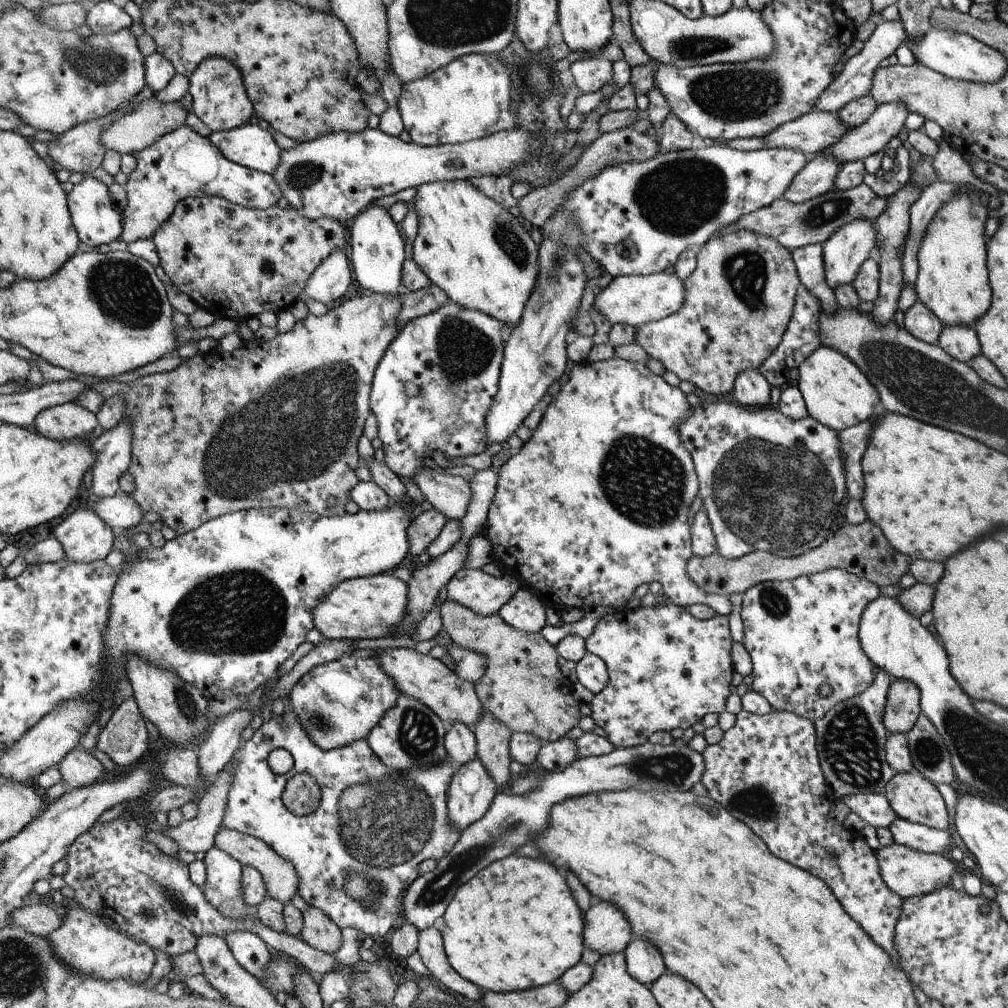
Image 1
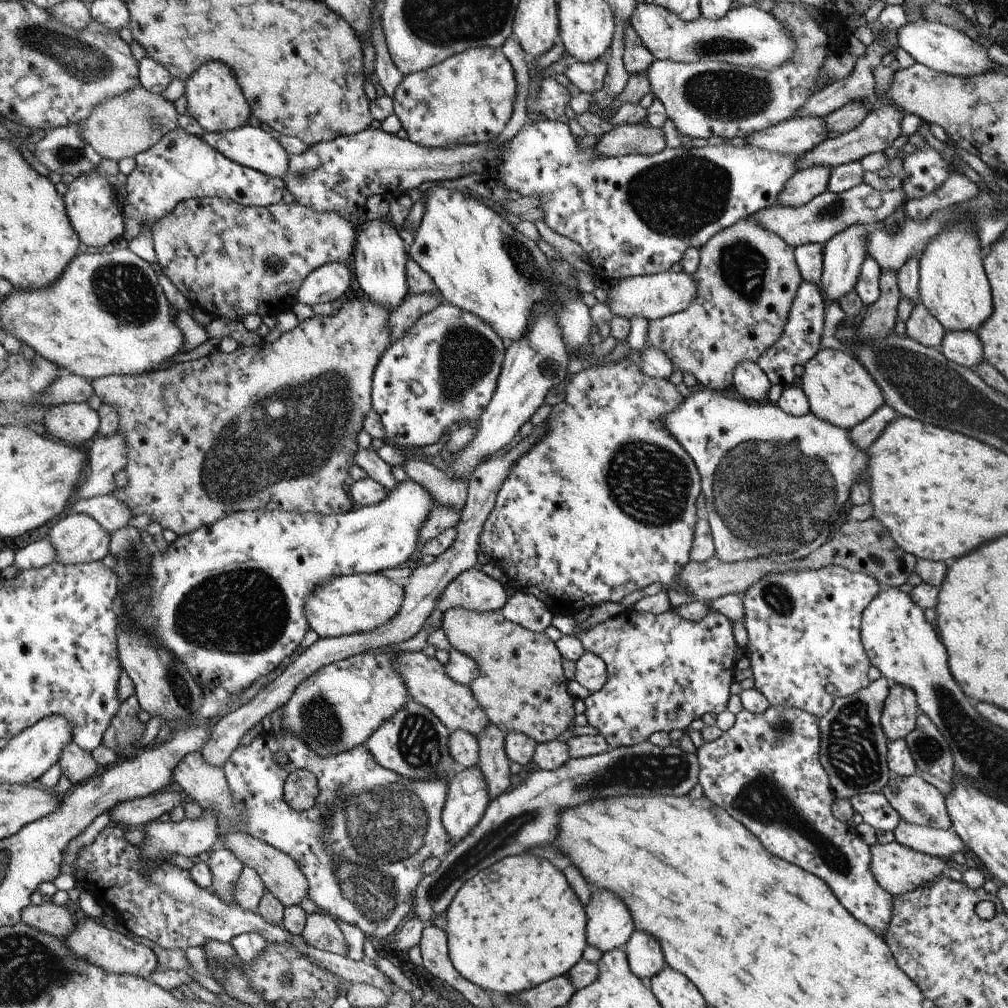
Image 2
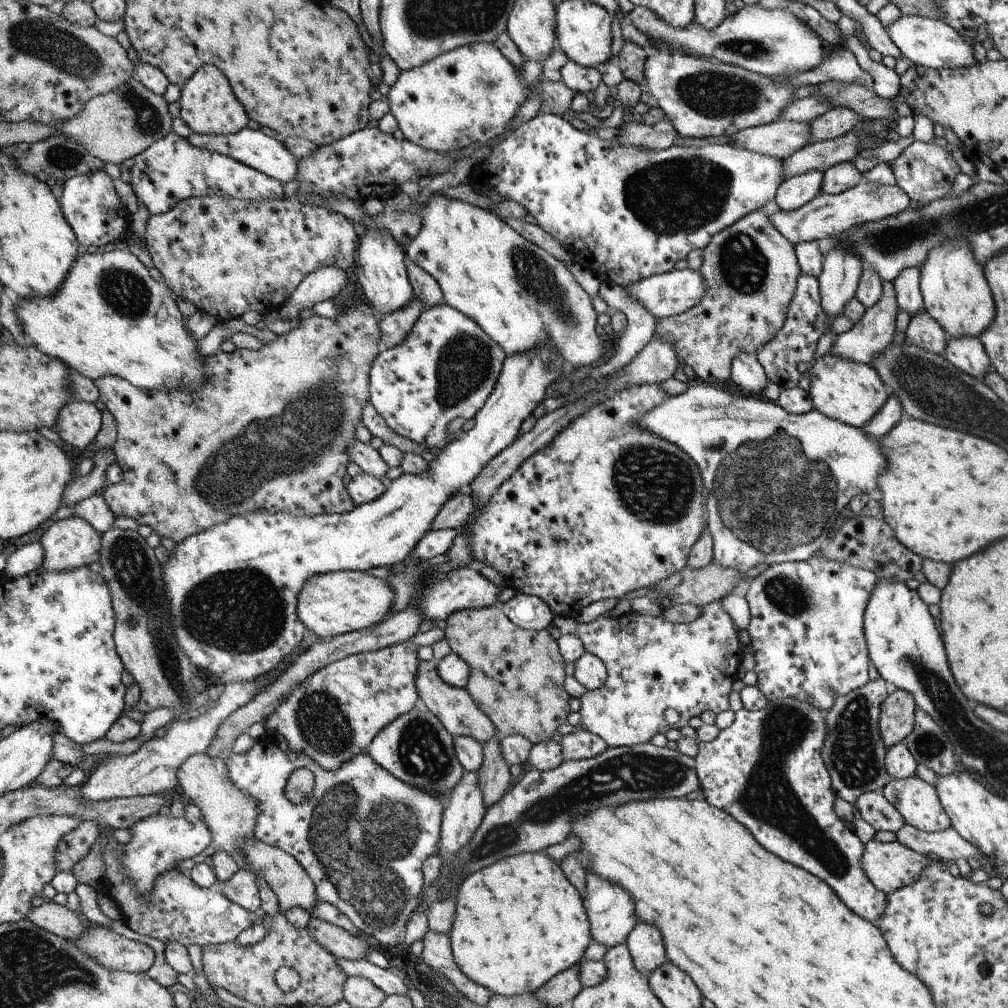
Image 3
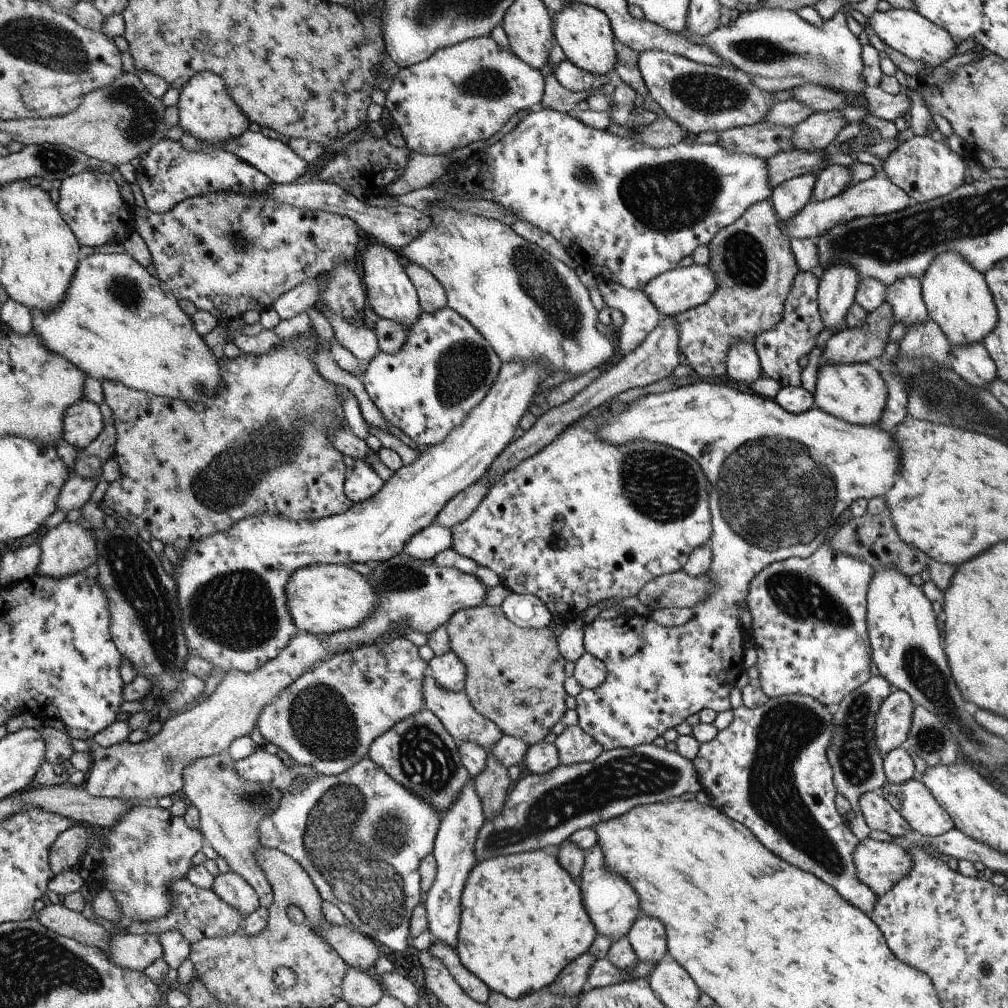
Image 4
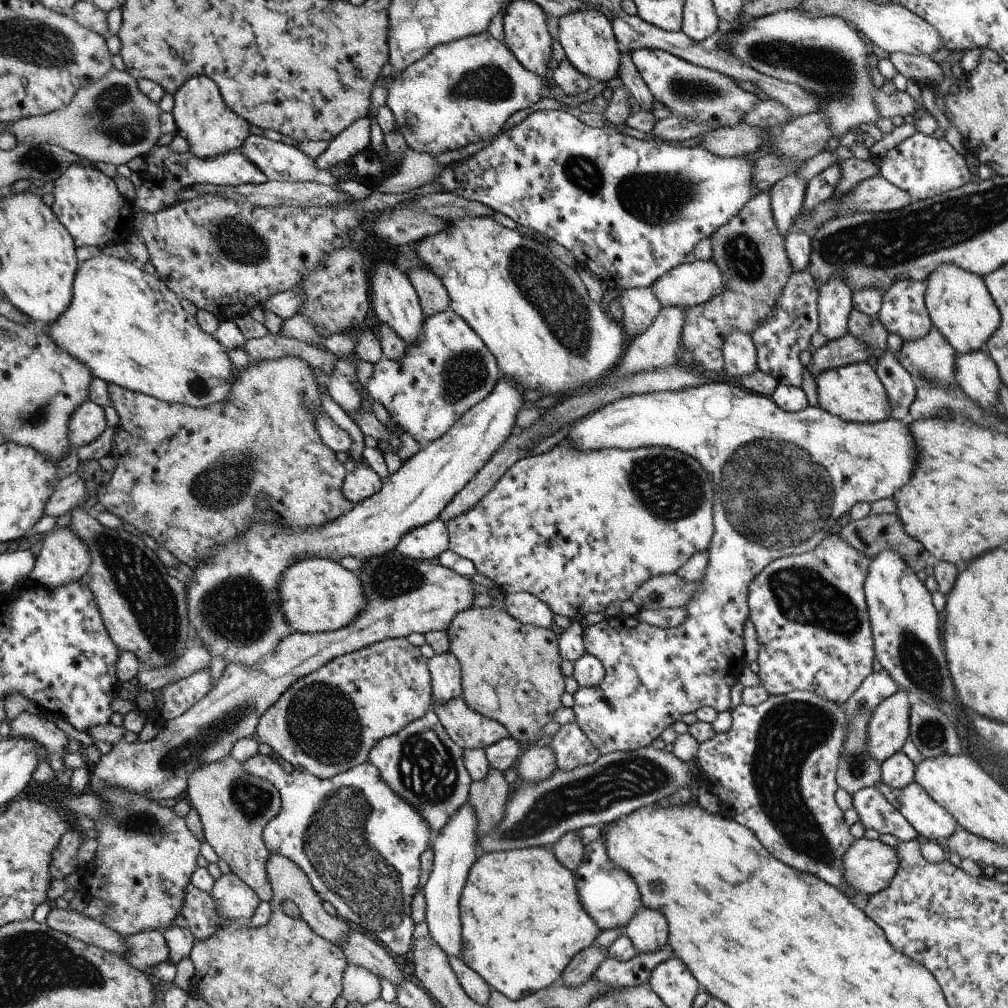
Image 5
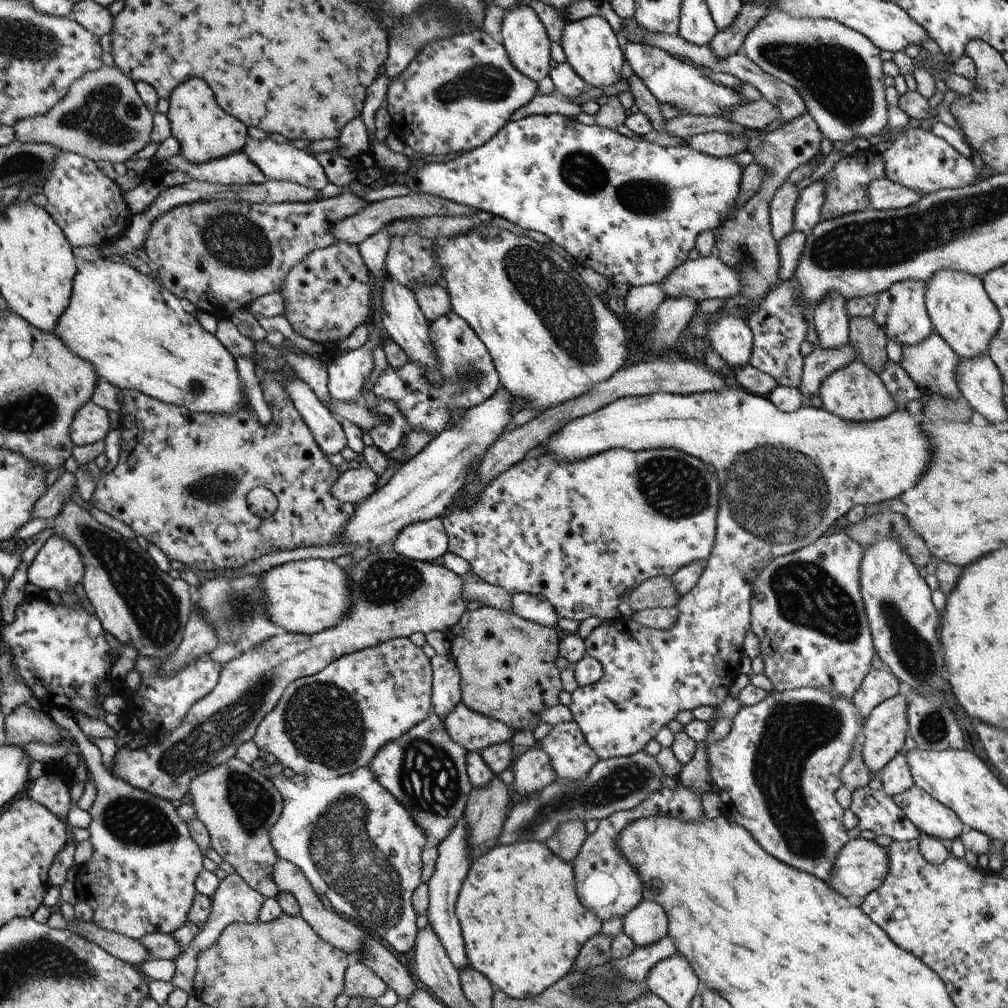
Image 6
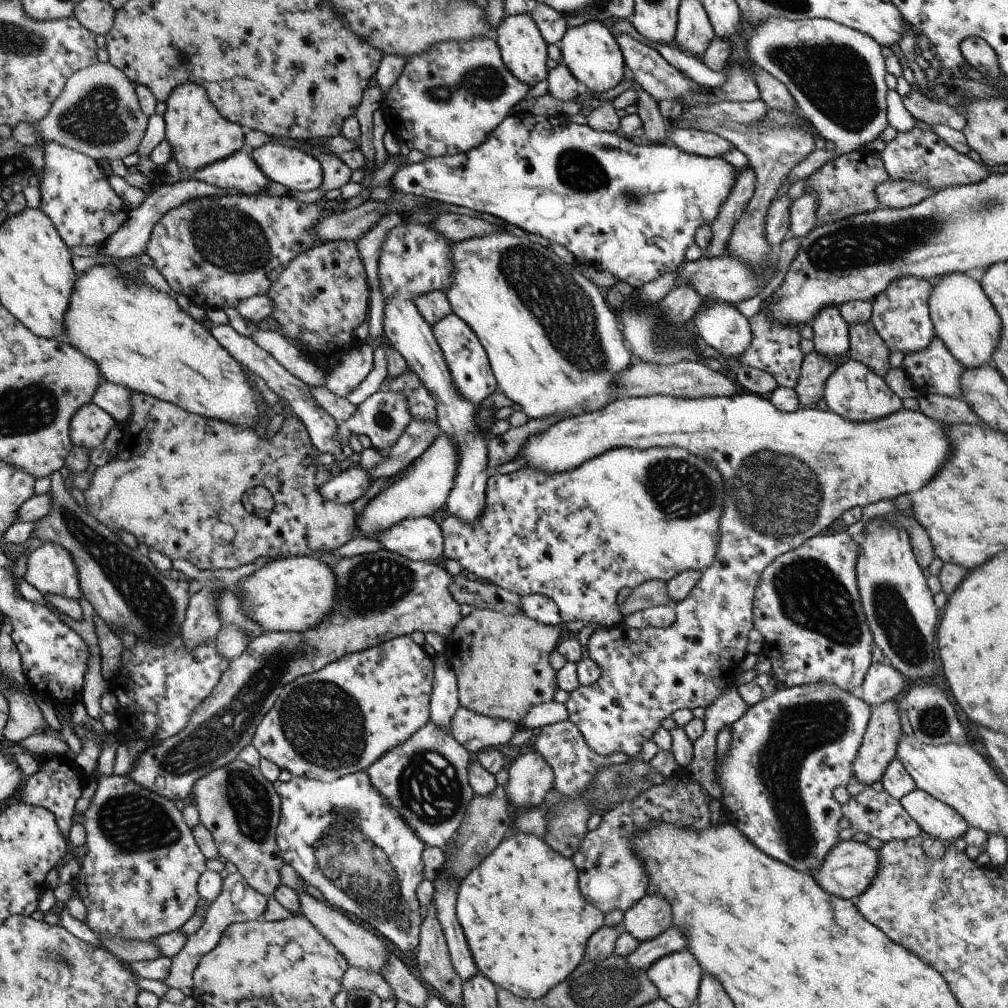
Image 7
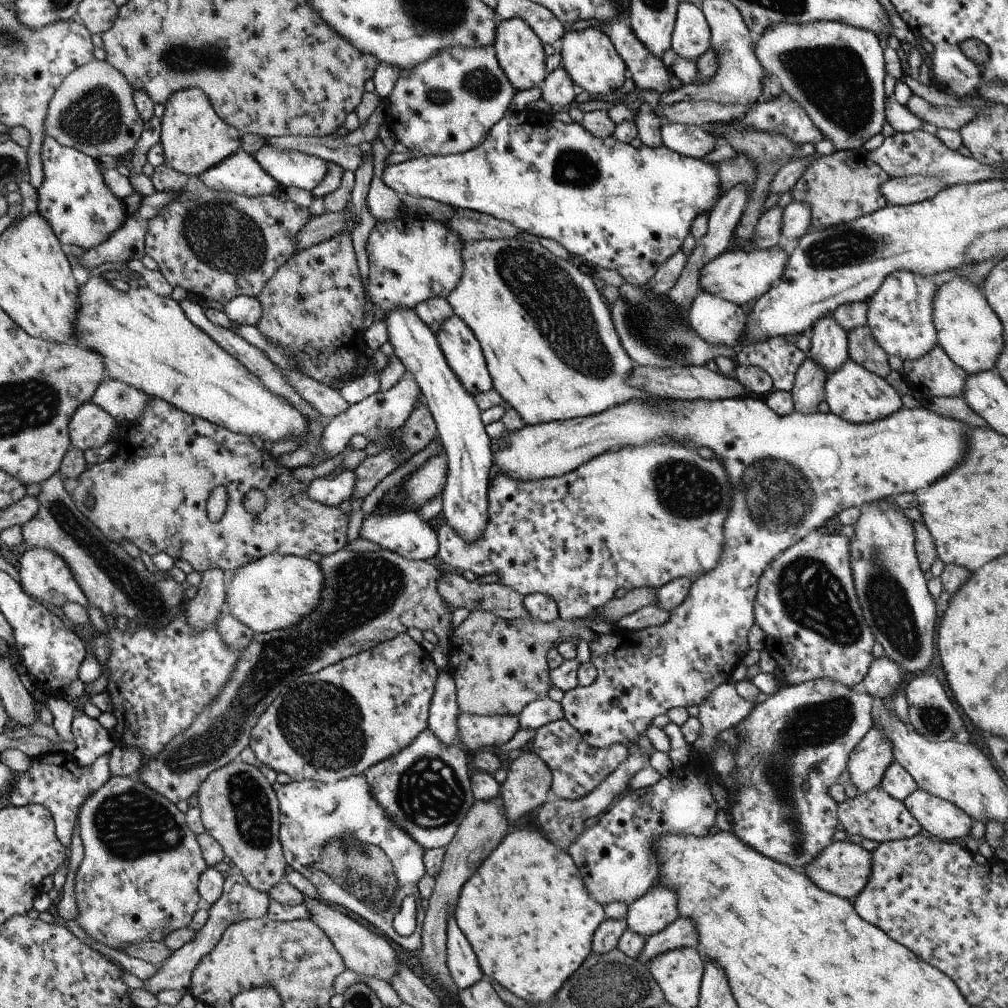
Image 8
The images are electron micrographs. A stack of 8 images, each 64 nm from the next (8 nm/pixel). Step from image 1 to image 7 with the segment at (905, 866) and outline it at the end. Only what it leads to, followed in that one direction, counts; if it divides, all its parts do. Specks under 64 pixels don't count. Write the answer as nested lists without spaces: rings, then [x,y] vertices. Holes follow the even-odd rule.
[[[850,839],[849,841],[840,841],[833,847],[821,868],[812,873],[812,876],[826,892],[834,896],[843,899],[858,898],[874,882],[880,866],[878,849],[872,849],[867,843]]]

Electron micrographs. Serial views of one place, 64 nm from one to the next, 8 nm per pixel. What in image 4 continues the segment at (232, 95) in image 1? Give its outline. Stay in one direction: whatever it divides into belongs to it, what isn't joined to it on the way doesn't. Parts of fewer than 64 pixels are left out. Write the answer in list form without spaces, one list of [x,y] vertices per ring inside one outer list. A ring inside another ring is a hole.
[[[214,71],[196,73],[192,80],[179,91],[179,125],[184,133],[190,133],[209,146],[229,141],[231,138],[240,137],[248,128],[248,118],[240,112],[240,108],[230,96],[225,80]]]

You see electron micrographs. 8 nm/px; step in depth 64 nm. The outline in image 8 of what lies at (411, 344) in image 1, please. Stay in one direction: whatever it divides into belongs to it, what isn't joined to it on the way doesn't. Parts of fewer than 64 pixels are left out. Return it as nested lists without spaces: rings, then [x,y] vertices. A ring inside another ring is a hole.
[[[452,315],[442,322],[435,337],[444,353],[448,366],[472,396],[492,390],[493,380],[480,343],[474,336],[472,329],[458,315]]]

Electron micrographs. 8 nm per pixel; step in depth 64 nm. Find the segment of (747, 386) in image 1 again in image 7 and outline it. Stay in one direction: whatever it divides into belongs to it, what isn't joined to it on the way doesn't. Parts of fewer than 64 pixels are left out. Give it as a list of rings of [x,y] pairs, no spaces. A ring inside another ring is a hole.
[[[714,301],[706,310],[698,311],[695,325],[706,344],[718,350],[734,366],[753,339],[749,319],[735,305],[724,301]]]

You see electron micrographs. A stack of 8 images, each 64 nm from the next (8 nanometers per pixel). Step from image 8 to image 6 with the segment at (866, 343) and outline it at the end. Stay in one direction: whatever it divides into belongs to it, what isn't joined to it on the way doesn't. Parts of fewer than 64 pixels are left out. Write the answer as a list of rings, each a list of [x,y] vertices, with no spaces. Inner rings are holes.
[[[852,317],[849,319],[849,341],[857,350],[857,360],[879,374],[888,360],[886,344],[889,338],[884,329],[873,317]]]

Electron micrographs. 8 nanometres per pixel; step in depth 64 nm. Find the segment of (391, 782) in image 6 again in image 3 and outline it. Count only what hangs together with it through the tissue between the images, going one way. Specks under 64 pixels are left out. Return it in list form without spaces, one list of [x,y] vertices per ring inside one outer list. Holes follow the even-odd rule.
[[[421,704],[398,715],[383,726],[370,742],[366,752],[381,767],[409,785],[442,793],[446,800],[454,785],[461,779],[464,768],[458,762],[453,748],[453,736],[444,725]]]

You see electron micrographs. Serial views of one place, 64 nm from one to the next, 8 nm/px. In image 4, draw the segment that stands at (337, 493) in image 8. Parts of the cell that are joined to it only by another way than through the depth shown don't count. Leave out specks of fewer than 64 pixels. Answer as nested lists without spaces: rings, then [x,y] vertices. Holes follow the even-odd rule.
[[[356,460],[355,466],[348,471],[345,482],[345,494],[354,503],[361,503],[372,498],[385,483],[376,471],[366,462]]]

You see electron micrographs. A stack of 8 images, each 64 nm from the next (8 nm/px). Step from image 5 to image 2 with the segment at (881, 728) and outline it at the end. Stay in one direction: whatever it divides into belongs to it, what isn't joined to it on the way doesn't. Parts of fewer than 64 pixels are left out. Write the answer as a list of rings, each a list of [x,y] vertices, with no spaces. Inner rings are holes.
[[[896,683],[890,687],[881,712],[881,727],[888,742],[910,734],[919,713],[914,689]]]

